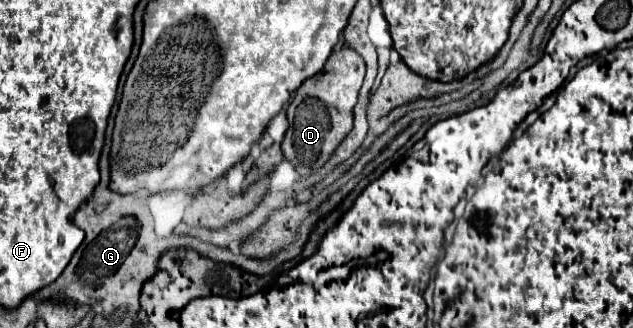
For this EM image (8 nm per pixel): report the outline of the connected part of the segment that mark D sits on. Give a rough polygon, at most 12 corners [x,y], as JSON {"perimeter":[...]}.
{"perimeter":[[341,46],[287,108],[287,162],[319,170],[353,130],[365,64]]}

